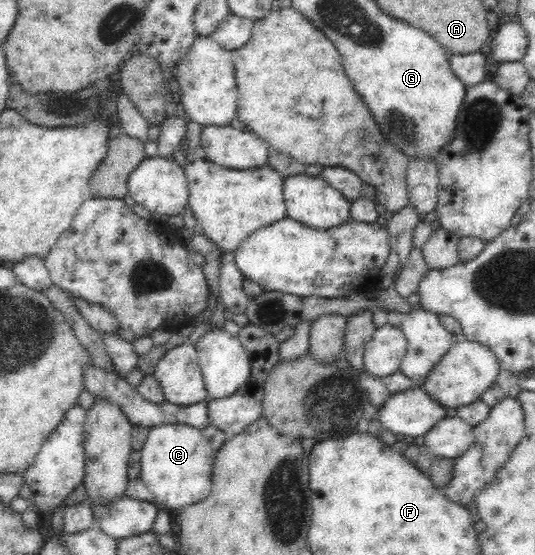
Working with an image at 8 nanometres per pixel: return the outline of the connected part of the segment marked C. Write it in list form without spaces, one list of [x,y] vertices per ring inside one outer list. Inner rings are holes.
[[[160,424],[148,429],[148,436],[140,448],[140,474],[148,491],[155,497],[155,503],[166,510],[179,510],[184,504],[192,504],[204,500],[212,488],[212,464],[214,452],[210,449],[208,440],[199,428],[189,424]]]

